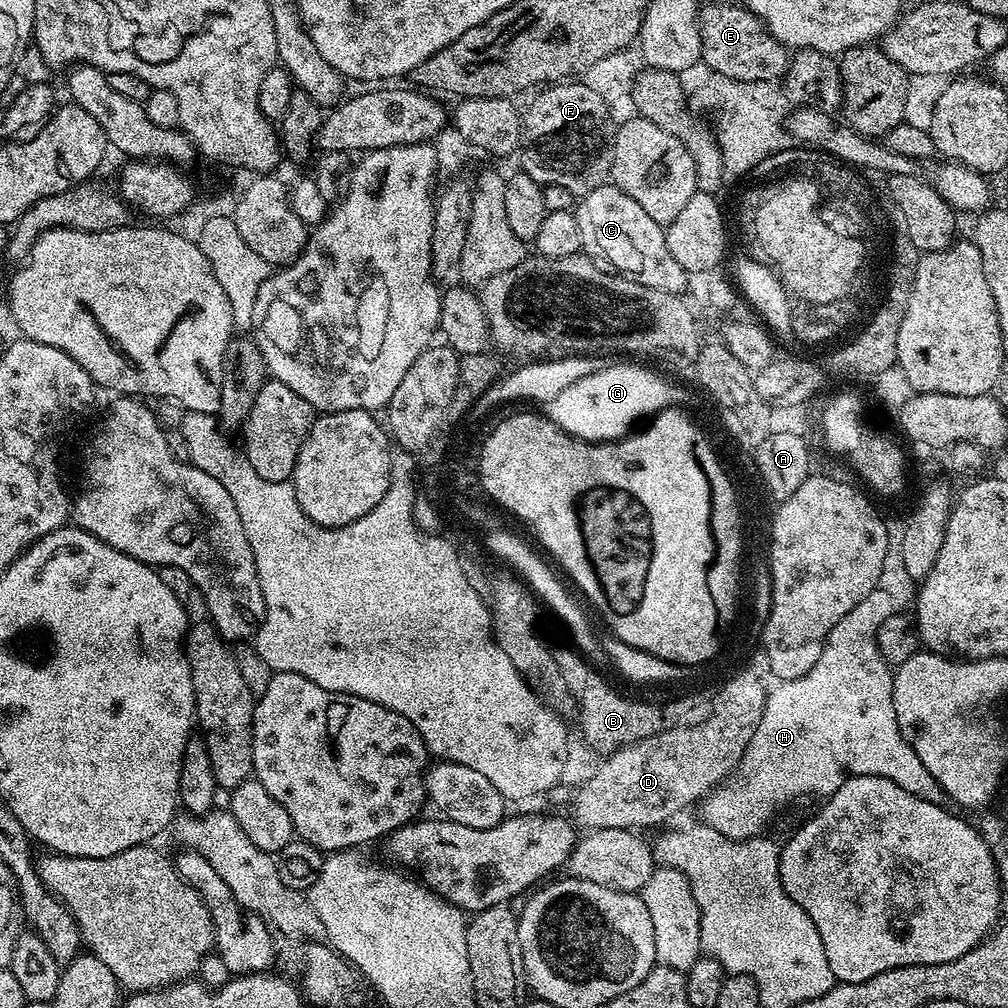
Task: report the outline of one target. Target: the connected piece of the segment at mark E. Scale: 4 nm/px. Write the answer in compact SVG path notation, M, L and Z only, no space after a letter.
M705 3L700 9L700 59L705 69L747 84L779 81L788 69L789 49L770 34L767 26L752 11L736 4Z

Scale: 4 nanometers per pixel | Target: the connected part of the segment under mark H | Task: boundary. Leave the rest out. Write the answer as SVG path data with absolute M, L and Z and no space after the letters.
M878 586L870 590L870 594L866 594L866 598L858 602L858 606L851 608L837 622L826 638L818 662L814 662L807 674L802 678L777 683L777 688L768 692L762 718L758 721L758 730L754 730L754 738L750 738L750 746L746 746L740 765L723 784L704 798L700 806L703 827L718 830L718 834L726 834L726 838L731 840L749 840L765 835L769 831L768 823L783 808L790 807L803 796L833 796L838 786L842 786L850 776L890 778L890 782L902 786L902 790L906 790L911 796L922 798L939 808L949 807L947 794L942 786L938 786L930 770L922 766L922 758L918 758L918 754L914 754L914 750L906 742L894 714L894 672L885 662L877 642L880 627L894 615L892 596L883 588Z

